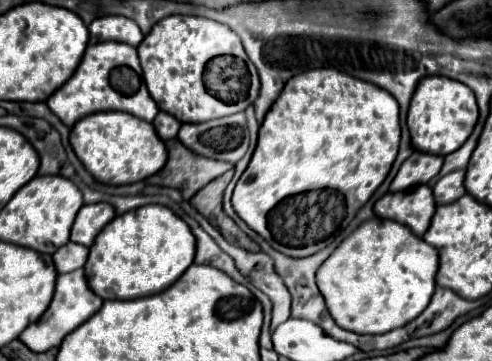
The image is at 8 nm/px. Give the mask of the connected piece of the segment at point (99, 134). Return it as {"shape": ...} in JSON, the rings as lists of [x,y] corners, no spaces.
{"shape":[[[96,112],[80,118],[70,132],[70,144],[88,168],[88,172],[104,184],[132,184],[146,180],[166,164],[166,146],[158,138],[154,126],[128,112]]]}

